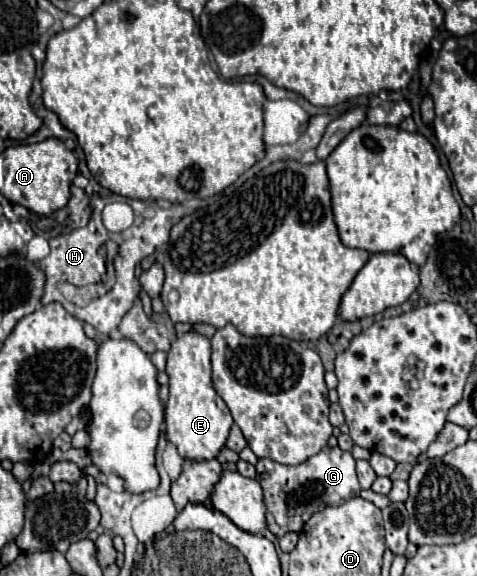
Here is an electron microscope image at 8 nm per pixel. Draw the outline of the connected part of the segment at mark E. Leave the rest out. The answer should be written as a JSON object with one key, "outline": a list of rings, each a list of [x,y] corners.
{"outline":[[[196,331],[180,335],[176,341],[172,341],[168,351],[166,375],[170,377],[170,399],[164,409],[166,437],[186,459],[214,459],[224,447],[228,431],[234,423],[226,403],[214,391],[210,353],[210,339]]]}

